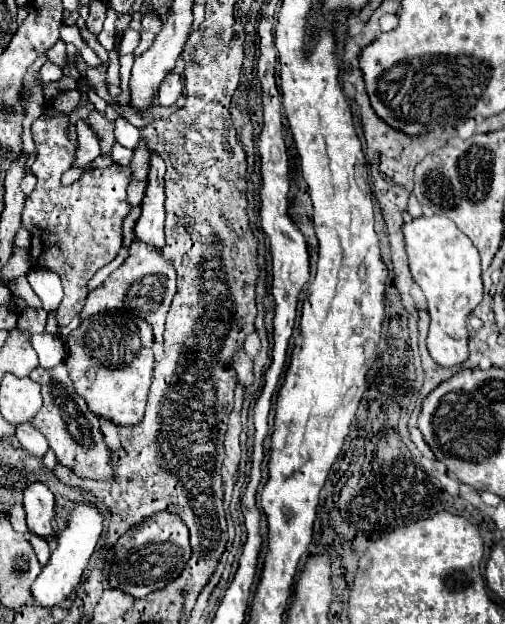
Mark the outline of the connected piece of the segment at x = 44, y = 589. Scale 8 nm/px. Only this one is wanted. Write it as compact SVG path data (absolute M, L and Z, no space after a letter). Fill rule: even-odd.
M75 503L75 507L69 513L67 527L55 539L49 563L43 567L41 575L37 577L37 583L33 583L35 603L45 605L45 607L55 607L55 605L61 605L69 597L69 593L79 585L81 575L89 563L89 557L93 555L97 547L101 533L103 533L101 511L91 503Z

